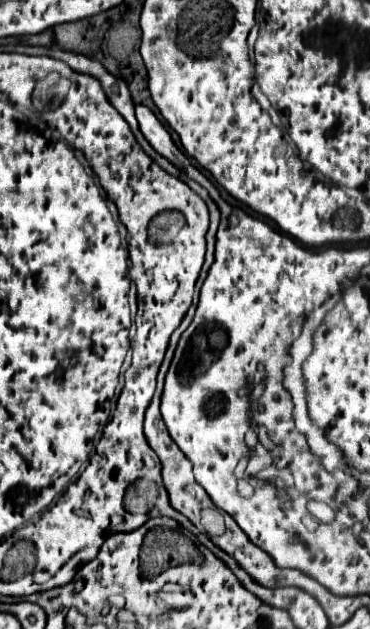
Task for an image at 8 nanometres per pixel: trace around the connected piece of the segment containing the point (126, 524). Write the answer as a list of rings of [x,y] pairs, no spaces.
[[[125,512],[124,522],[121,524],[123,527],[122,532],[131,532],[142,526],[148,519],[149,517],[140,518],[140,515],[127,514],[127,512]]]

